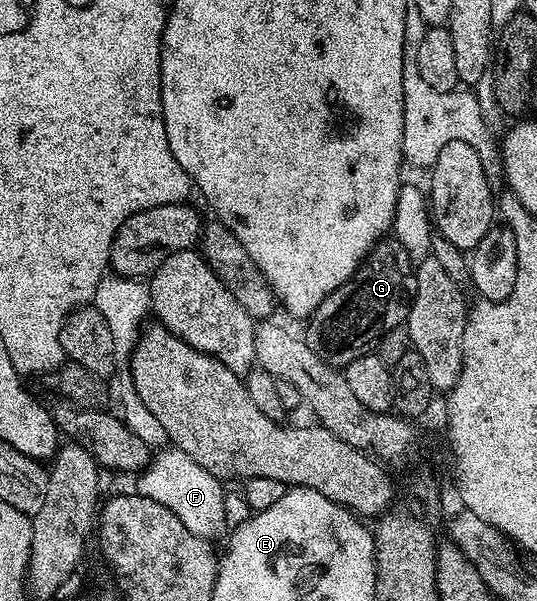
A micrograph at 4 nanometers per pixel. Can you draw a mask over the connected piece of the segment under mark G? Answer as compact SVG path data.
M394 239L378 241L377 246L367 254L360 267L357 268L353 278L340 285L335 291L331 291L327 295L327 299L323 299L319 303L317 310L308 317L309 334L304 334L304 341L327 364L334 367L347 366L355 359L374 352L377 348L377 342L380 341L384 333L408 322L409 309L413 305L416 282L415 263L409 258L403 246Z

